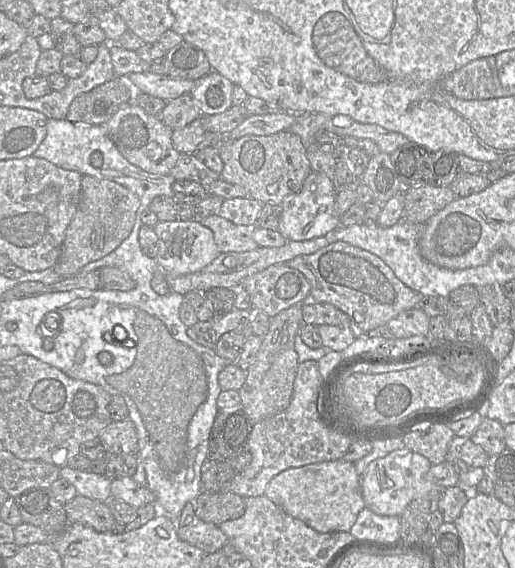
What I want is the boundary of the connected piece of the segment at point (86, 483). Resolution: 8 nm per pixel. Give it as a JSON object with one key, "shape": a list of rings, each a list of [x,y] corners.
{"shape":[[[68,466],[60,469],[59,477],[70,482],[76,489],[77,495],[85,496],[100,502],[112,498],[111,479],[106,475],[95,474],[91,471],[78,471]]]}

